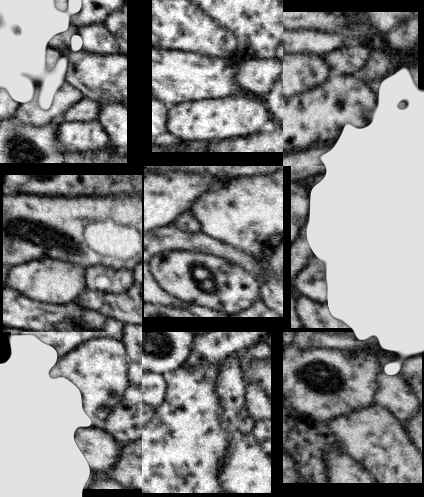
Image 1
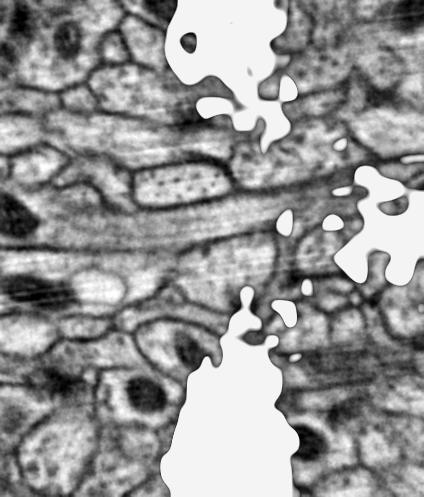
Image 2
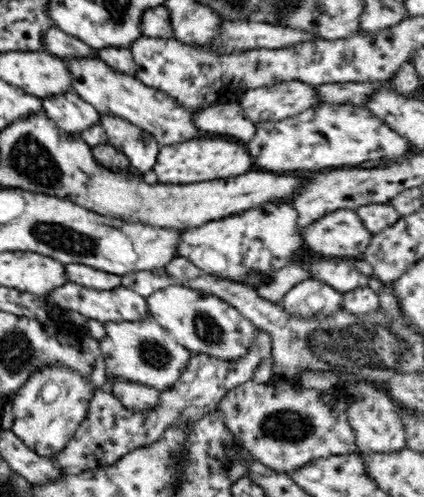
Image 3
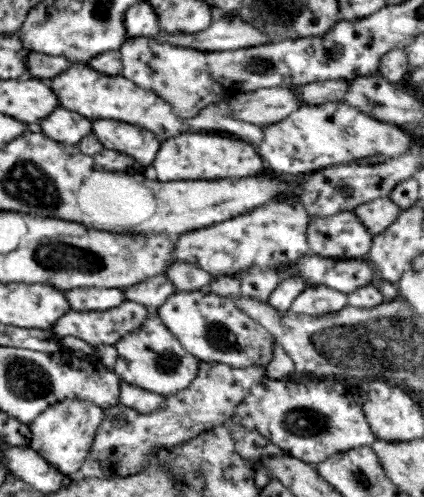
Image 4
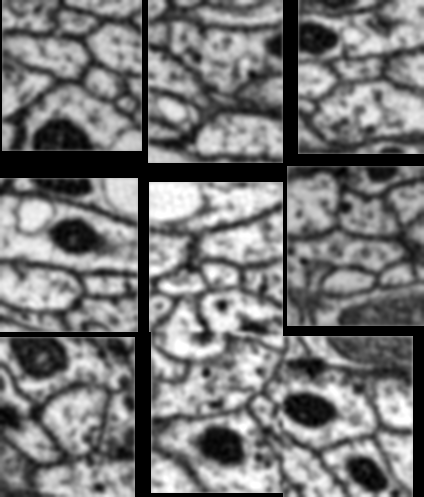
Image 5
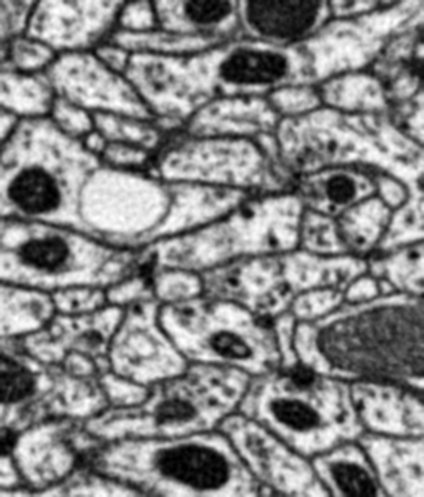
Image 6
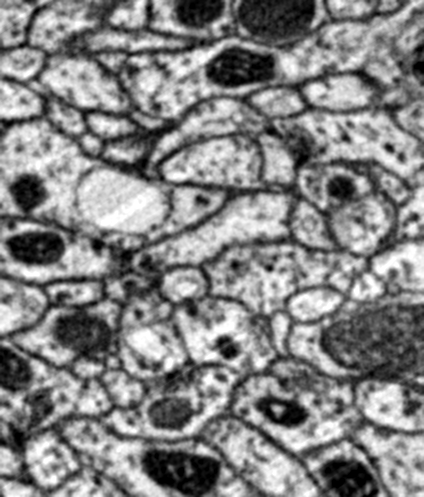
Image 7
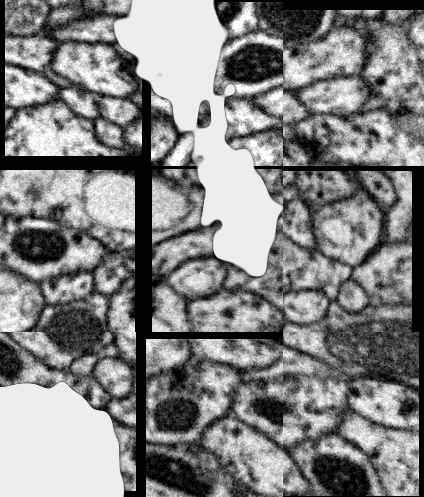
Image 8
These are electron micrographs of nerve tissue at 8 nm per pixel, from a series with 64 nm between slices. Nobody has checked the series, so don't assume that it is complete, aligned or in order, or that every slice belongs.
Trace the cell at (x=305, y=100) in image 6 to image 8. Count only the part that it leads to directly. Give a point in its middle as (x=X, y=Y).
(x=283, y=108)

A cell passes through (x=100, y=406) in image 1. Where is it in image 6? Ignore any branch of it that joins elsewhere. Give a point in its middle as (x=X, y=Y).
(x=39, y=453)

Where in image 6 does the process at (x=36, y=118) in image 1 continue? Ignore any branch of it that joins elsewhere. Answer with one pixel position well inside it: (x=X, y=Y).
(x=72, y=121)

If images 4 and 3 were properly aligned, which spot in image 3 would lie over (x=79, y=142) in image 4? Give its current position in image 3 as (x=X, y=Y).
(x=82, y=128)

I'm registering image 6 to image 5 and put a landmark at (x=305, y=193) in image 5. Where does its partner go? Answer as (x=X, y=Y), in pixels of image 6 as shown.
(x=274, y=219)

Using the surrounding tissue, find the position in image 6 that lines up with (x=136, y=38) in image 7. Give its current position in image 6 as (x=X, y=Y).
(x=140, y=38)

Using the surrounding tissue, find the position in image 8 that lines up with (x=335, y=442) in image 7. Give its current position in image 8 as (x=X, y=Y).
(x=331, y=439)

